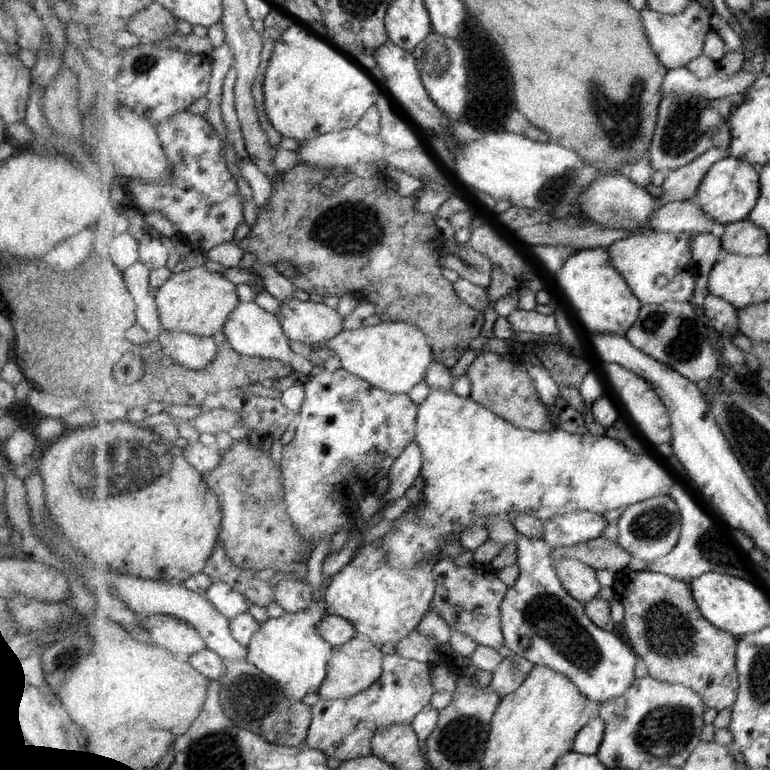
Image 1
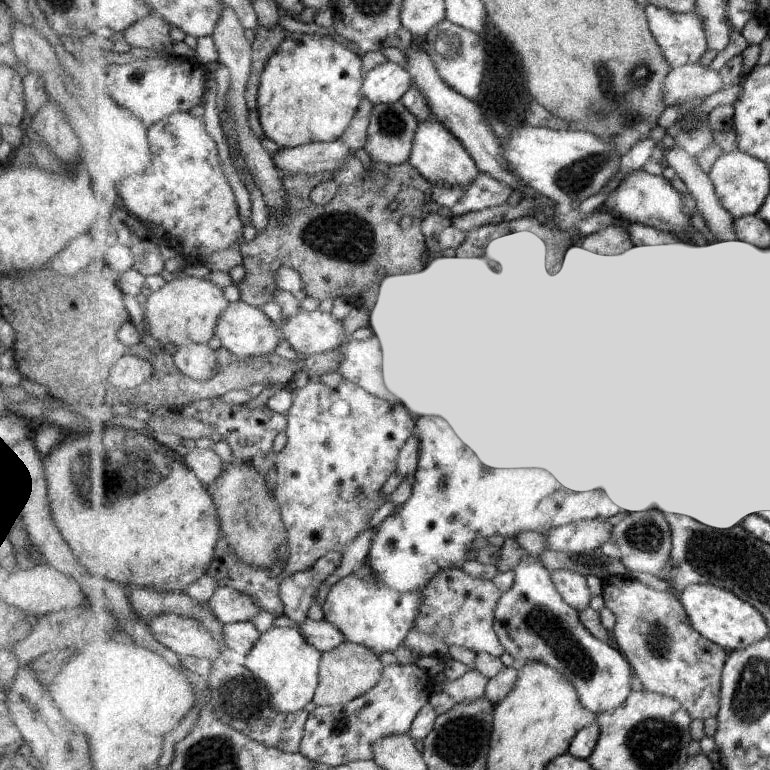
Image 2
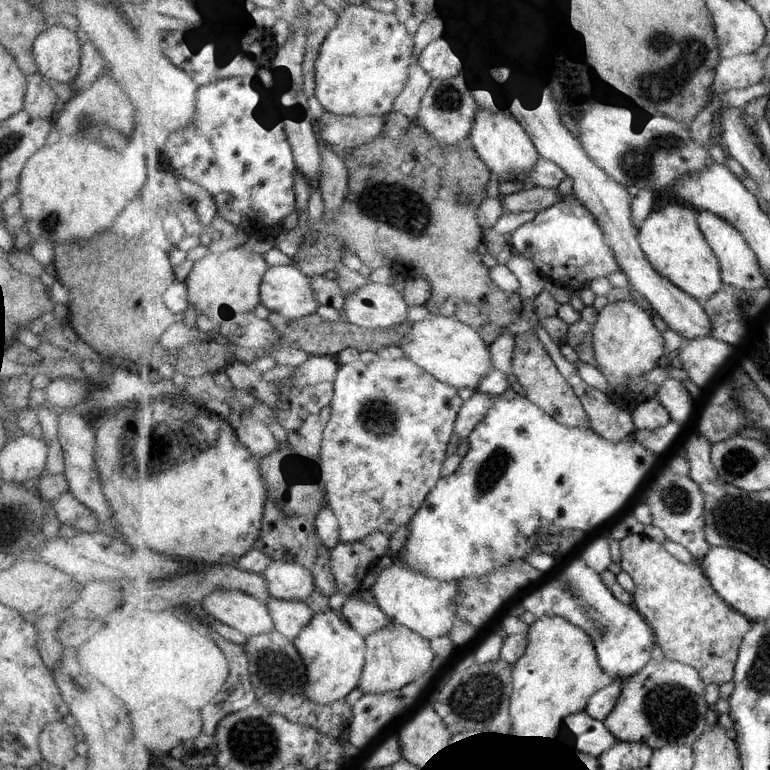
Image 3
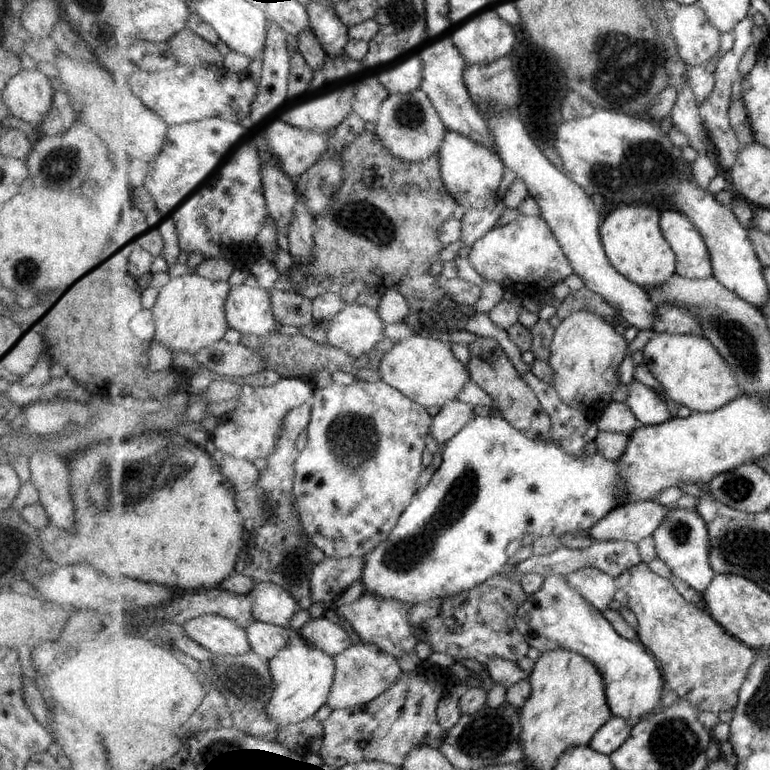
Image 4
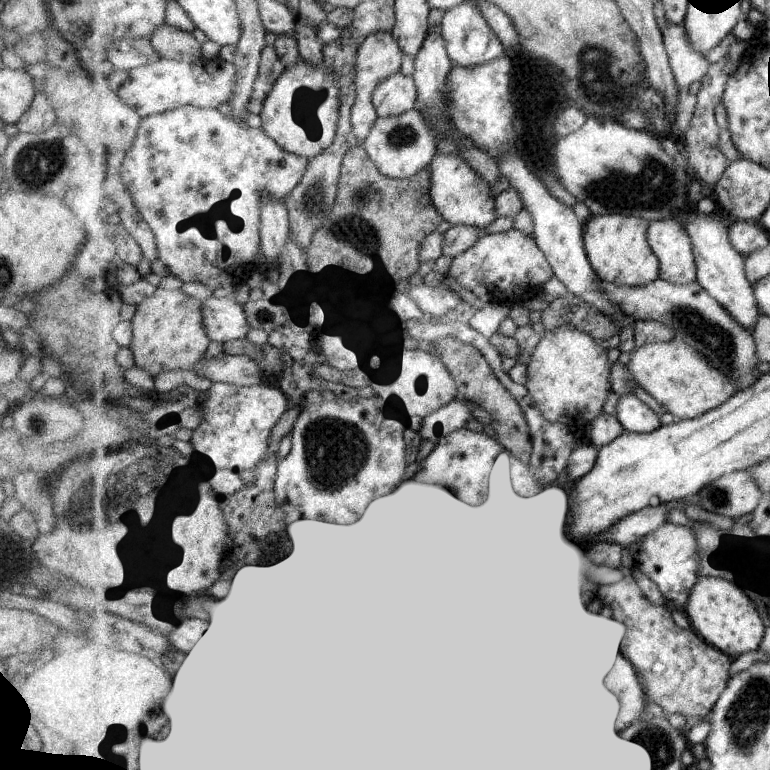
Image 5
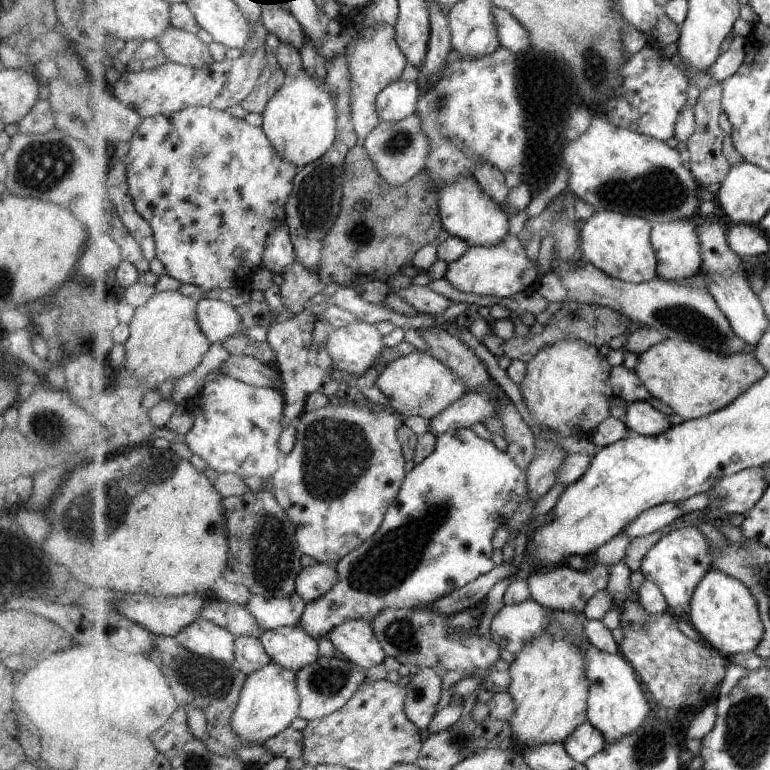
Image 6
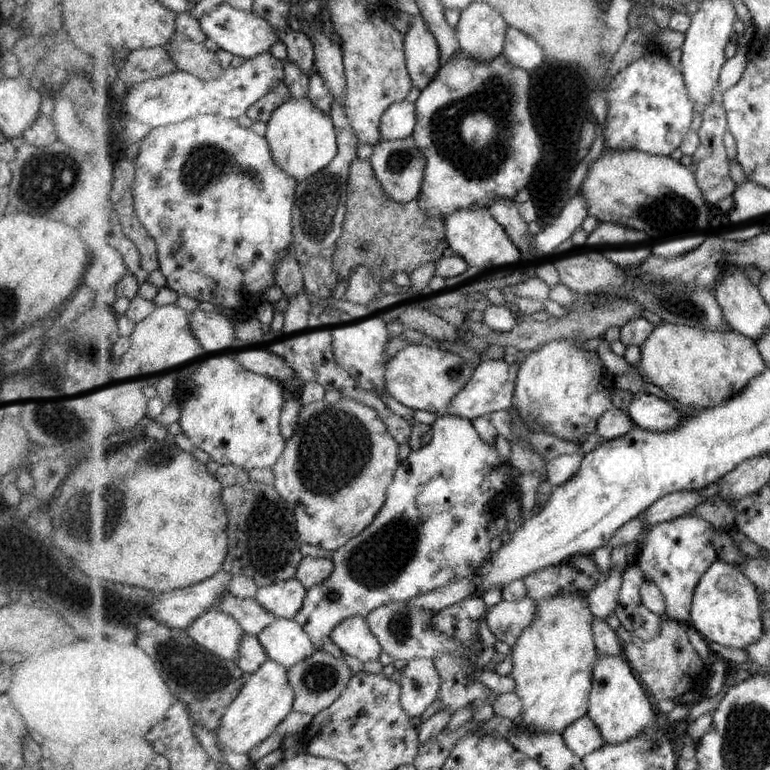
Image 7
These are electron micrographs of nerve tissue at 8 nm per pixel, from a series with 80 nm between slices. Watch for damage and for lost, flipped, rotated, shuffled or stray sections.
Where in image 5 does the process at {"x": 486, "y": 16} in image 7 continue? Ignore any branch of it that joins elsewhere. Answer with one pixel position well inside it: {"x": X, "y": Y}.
{"x": 470, "y": 41}

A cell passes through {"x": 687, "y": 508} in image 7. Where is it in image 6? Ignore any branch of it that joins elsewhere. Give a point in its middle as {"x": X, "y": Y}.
{"x": 659, "y": 517}

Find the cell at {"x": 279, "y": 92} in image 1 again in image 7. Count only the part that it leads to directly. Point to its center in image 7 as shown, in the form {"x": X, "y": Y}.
{"x": 303, "y": 140}

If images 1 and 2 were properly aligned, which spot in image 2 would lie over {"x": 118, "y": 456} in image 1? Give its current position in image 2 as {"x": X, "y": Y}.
{"x": 114, "y": 460}

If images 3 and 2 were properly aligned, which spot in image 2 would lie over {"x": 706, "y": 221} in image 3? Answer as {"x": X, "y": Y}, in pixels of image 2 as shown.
{"x": 645, "y": 231}

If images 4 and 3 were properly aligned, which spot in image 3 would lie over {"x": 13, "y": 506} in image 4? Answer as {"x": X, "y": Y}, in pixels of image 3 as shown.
{"x": 39, "y": 477}

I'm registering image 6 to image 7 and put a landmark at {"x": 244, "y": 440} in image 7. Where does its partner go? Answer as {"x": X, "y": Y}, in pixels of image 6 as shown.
{"x": 247, "y": 452}

